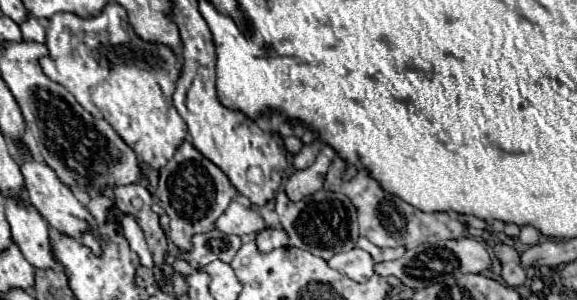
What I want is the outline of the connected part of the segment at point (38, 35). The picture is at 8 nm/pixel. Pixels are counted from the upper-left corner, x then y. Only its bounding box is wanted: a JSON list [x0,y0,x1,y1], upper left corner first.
[20,16,46,42]

